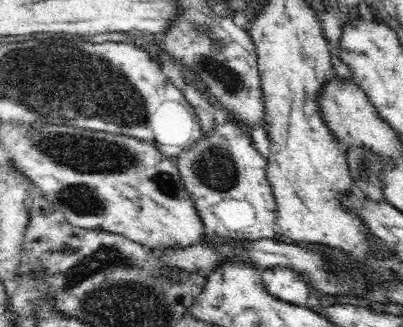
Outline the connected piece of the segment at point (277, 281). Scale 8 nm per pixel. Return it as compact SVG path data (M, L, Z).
M278 267L278 269L266 269L262 277L264 288L270 295L294 305L306 305L310 289L306 281L300 277L300 273L294 273L292 269L286 267Z

